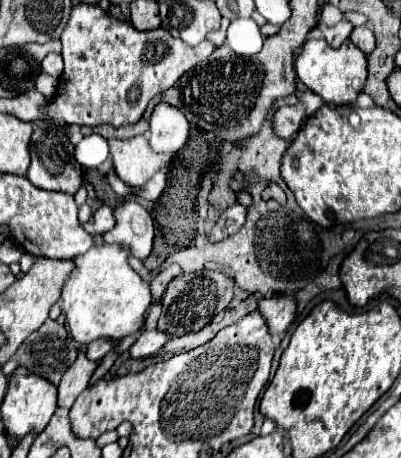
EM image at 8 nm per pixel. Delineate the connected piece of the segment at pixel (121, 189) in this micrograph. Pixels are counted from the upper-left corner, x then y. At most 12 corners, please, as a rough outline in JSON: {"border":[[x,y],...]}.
{"border":[[107,174],[107,182],[117,196],[131,194],[131,188],[115,176]]}

